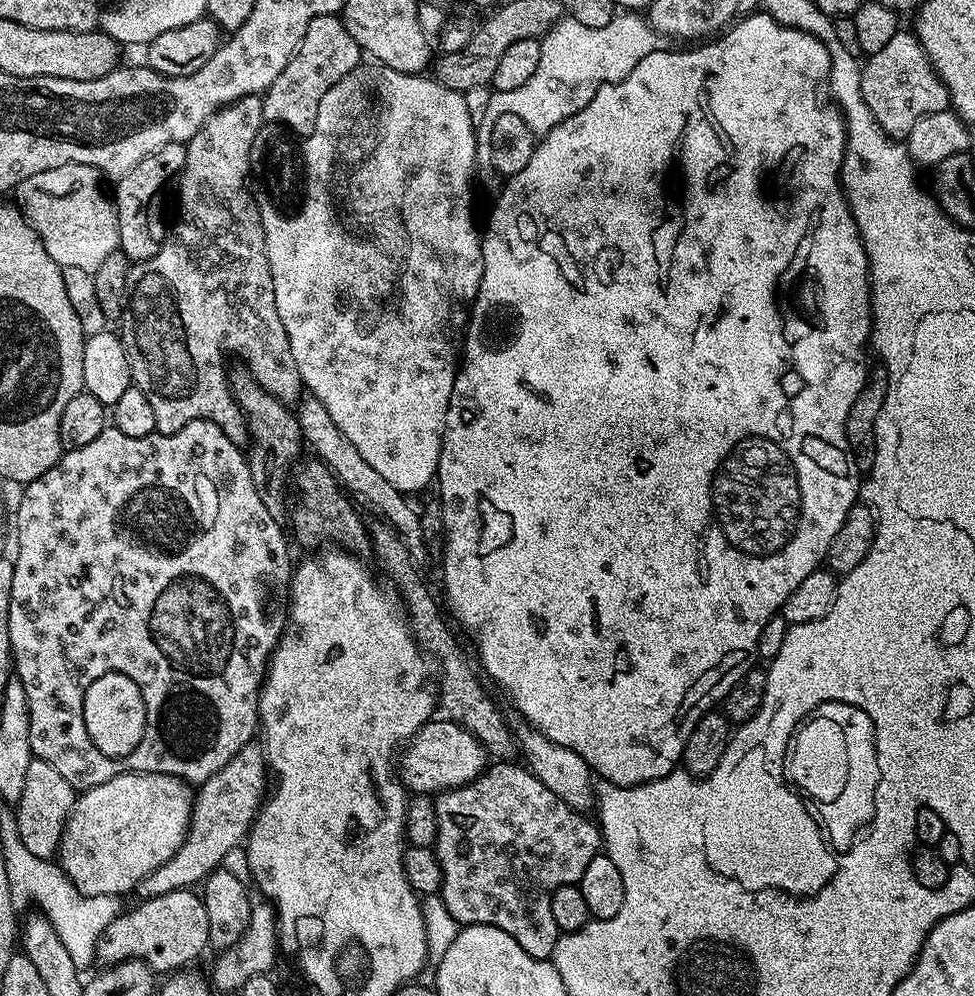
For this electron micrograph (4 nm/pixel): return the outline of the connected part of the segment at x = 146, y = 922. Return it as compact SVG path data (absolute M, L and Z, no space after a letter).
M181 890L141 899L137 908L121 911L102 930L96 943L96 960L101 965L122 960L144 960L153 973L171 974L183 969L203 948L209 947L206 906L195 891Z

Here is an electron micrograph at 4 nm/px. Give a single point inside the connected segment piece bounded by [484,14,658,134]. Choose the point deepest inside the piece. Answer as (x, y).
(574, 61)

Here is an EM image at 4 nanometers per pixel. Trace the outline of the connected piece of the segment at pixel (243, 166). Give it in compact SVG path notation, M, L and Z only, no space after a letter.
M244 96L209 116L207 122L192 135L191 140L187 141L186 166L180 171L178 181L180 217L177 218L176 225L173 228L171 225L170 231L165 235L164 242L160 245L158 254L154 254L154 258L133 263L128 269L126 307L122 323L119 325L121 328L118 328L118 335L124 342L133 385L138 390L142 390L142 394L146 394L146 399L150 401L150 407L154 409L156 432L161 436L169 436L182 430L182 426L186 426L192 420L209 420L214 426L218 426L218 430L222 430L222 434L226 434L230 442L237 446L249 443L248 420L244 416L244 411L236 405L236 400L232 397L230 372L229 369L224 369L224 359L227 356L241 356L245 364L243 367L248 375L256 380L262 390L281 400L284 405L295 405L302 396L302 381L298 374L298 366L294 362L294 354L290 350L290 342L286 338L286 330L278 318L278 310L274 302L274 282L268 269L268 253L264 251L260 206L257 197L254 198L247 192L248 176L250 177L250 146L254 146L254 134L258 134L263 123L265 123L264 101L260 96Z

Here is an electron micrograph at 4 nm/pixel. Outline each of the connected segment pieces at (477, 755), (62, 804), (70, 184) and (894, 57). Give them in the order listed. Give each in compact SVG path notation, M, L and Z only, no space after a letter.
M433 718L423 724L403 752L398 760L398 779L412 794L439 794L460 788L476 779L486 767L486 753L478 738L447 718Z
M33 758L30 767L26 769L26 786L22 786L22 798L15 805L14 815L16 829L20 841L34 854L34 858L51 861L57 855L60 847L60 835L68 825L68 816L78 799L77 789L72 787L72 782L67 780L50 762Z
M67 164L66 166L54 166L54 170L42 170L42 174L34 174L26 178L15 189L15 203L25 220L32 225L40 236L41 242L46 246L50 258L58 262L63 269L70 266L78 266L78 270L96 272L98 266L106 259L106 254L117 251L120 246L120 235L118 234L118 218L116 217L116 206L111 195L104 193L100 185L102 173L89 164Z
M897 30L886 47L867 57L860 73L862 98L866 98L870 114L874 114L880 129L893 138L907 138L920 118L926 118L926 114L946 112L950 108L948 88L932 69L920 39L915 31L904 31Z

